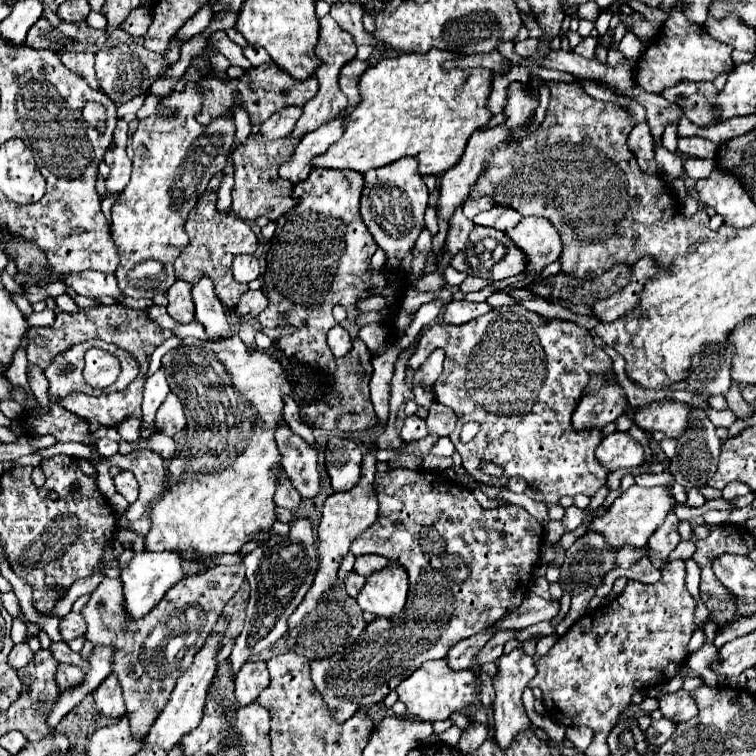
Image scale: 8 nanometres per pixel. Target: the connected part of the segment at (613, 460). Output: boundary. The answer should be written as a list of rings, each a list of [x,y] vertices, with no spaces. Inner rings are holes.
[[[615,432],[601,440],[595,450],[595,458],[605,468],[605,472],[615,472],[619,468],[635,468],[643,464],[643,446],[629,436],[629,432]]]

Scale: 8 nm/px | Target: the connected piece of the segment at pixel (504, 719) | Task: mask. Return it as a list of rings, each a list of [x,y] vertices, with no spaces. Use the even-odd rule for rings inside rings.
[[[521,648],[509,652],[509,654],[501,654],[497,658],[497,674],[493,678],[493,686],[495,686],[495,700],[493,700],[493,714],[495,714],[495,738],[497,738],[497,744],[505,750],[509,748],[509,744],[513,742],[513,738],[529,728],[529,718],[525,714],[525,708],[521,704],[521,694],[525,690],[525,684],[529,684],[535,676],[535,664],[533,664],[533,658],[529,654],[525,654]]]

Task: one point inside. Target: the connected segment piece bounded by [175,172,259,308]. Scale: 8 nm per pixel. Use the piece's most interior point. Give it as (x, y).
(216, 238)

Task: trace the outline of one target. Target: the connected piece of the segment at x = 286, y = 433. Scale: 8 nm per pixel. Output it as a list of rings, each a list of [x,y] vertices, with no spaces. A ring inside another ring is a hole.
[[[279,424],[275,430],[275,442],[283,456],[281,464],[289,474],[293,486],[305,498],[313,498],[319,492],[319,472],[317,472],[317,450],[313,444],[305,442],[287,424]]]

